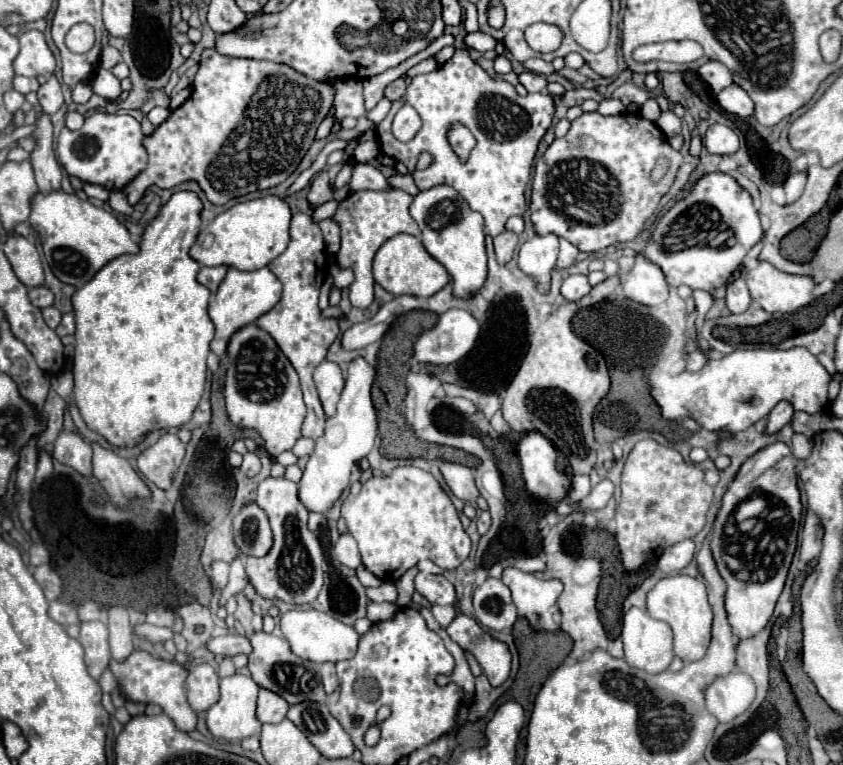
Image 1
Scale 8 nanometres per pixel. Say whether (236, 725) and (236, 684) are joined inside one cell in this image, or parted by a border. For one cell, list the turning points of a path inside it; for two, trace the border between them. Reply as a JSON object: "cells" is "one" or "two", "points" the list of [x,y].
{"cells":"one","points":[[239,706]]}

